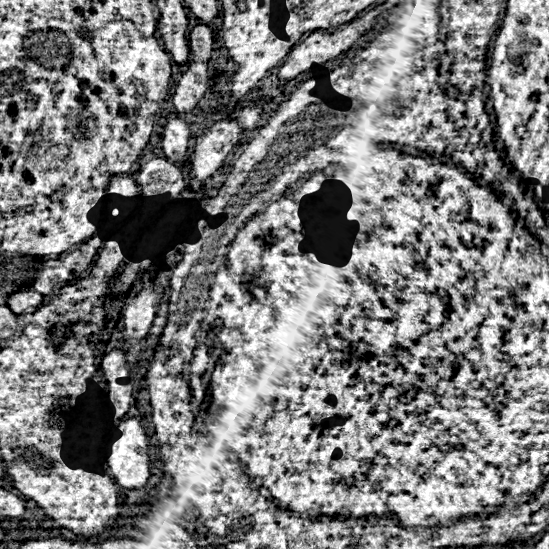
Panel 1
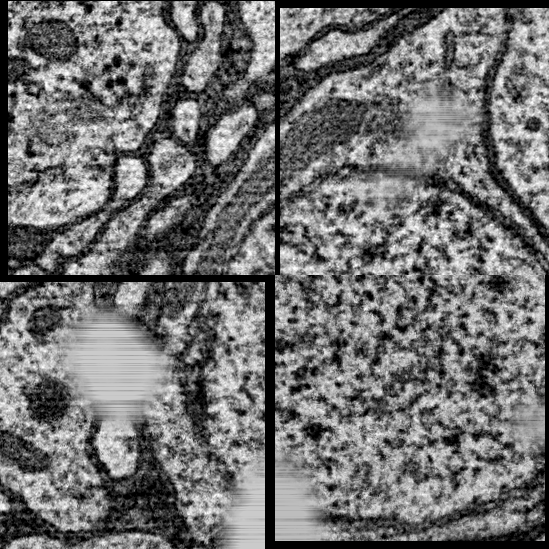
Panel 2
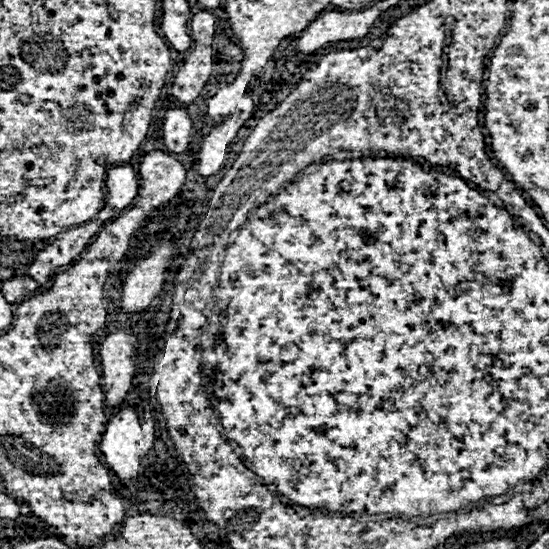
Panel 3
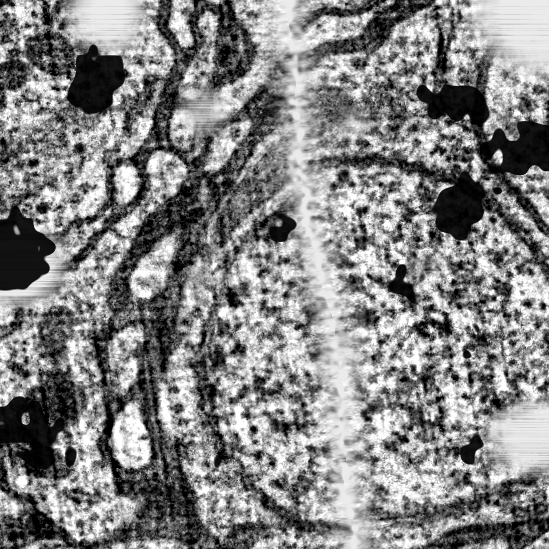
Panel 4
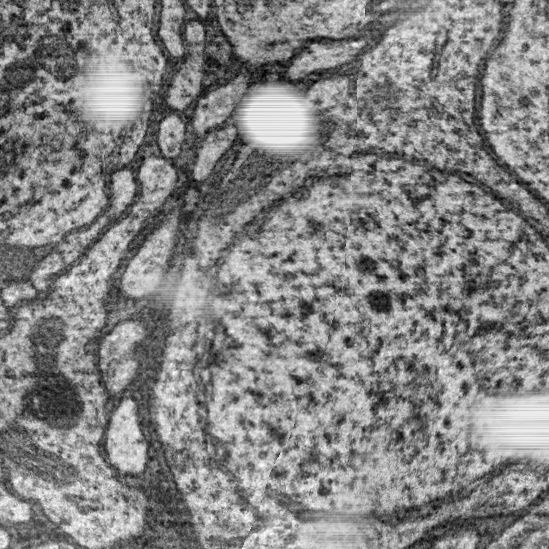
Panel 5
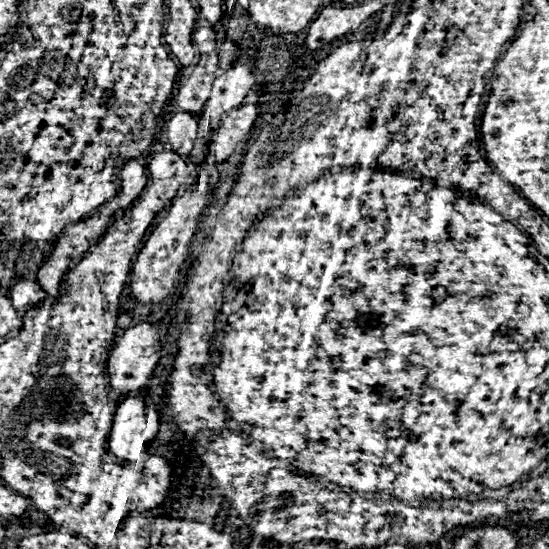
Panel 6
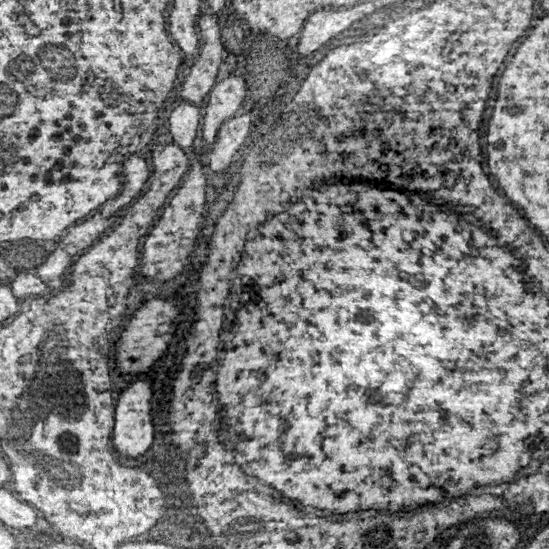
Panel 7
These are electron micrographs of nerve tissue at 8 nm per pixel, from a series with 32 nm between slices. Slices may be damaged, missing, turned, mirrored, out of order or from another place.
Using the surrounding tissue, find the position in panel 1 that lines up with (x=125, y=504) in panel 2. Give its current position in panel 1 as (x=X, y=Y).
(x=139, y=511)

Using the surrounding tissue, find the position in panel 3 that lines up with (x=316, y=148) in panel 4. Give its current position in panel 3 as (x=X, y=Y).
(x=324, y=145)

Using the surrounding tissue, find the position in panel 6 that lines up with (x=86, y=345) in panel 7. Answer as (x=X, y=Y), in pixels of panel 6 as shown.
(x=85, y=359)

